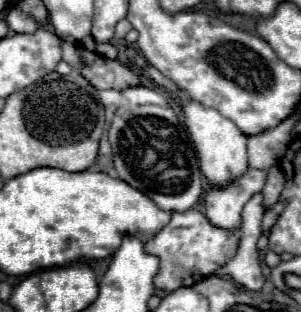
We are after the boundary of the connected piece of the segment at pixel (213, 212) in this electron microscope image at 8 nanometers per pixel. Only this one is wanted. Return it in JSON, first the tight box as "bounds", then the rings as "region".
{"bounds":[205,170,267,232],"region":[[[249,170],[227,188],[211,188],[205,196],[205,216],[217,228],[237,232],[241,228],[241,210],[245,202],[263,190],[267,182],[265,170]]]}

